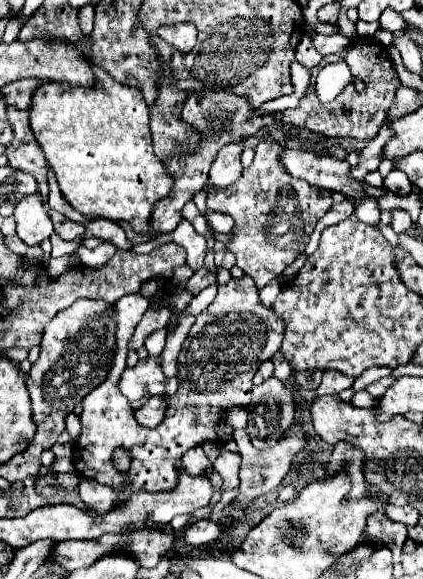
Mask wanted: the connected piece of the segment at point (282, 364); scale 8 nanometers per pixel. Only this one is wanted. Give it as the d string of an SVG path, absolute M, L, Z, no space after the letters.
M276 352L274 354L274 358L272 358L272 362L274 362L274 366L276 366L276 370L274 370L274 376L278 378L278 380L288 380L288 376L292 374L292 366L282 358L282 354L280 352Z

